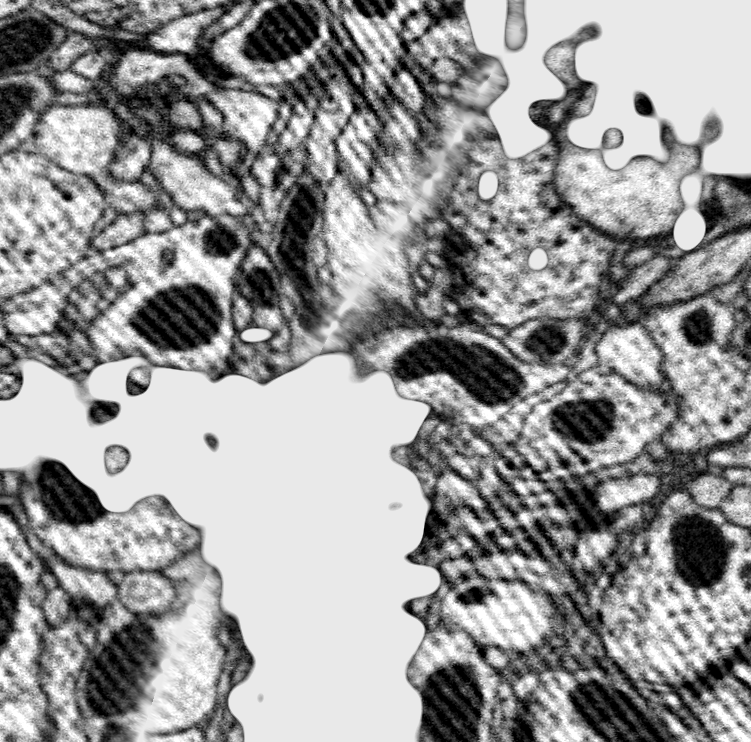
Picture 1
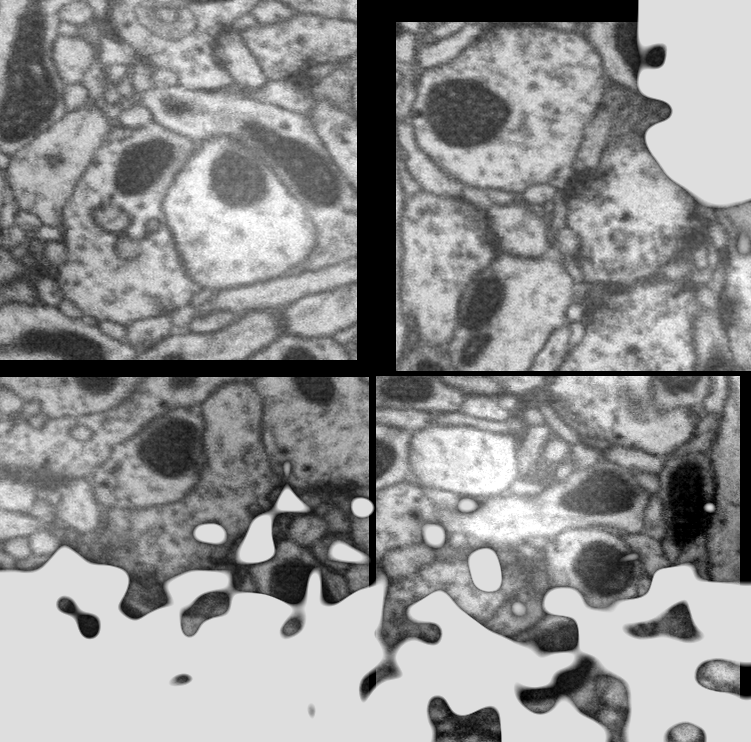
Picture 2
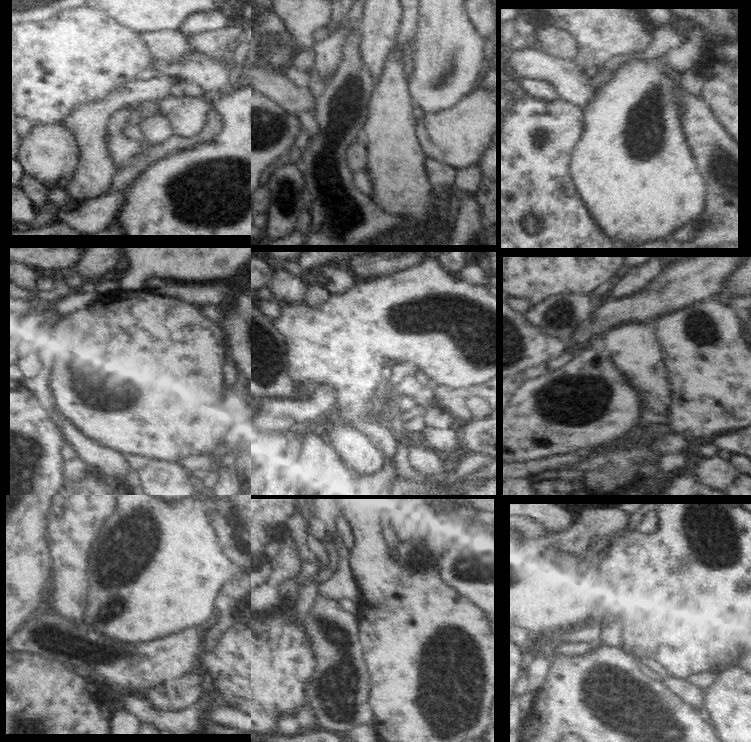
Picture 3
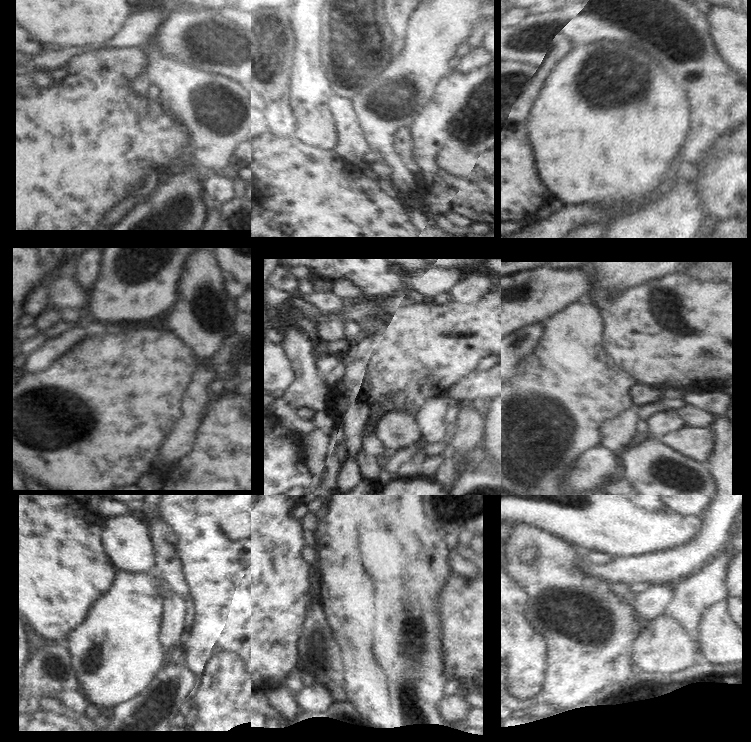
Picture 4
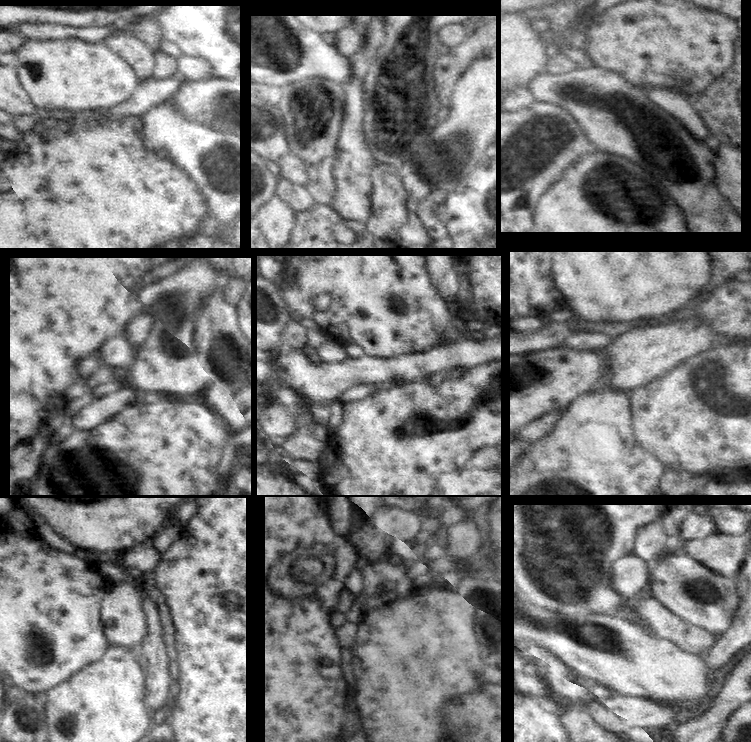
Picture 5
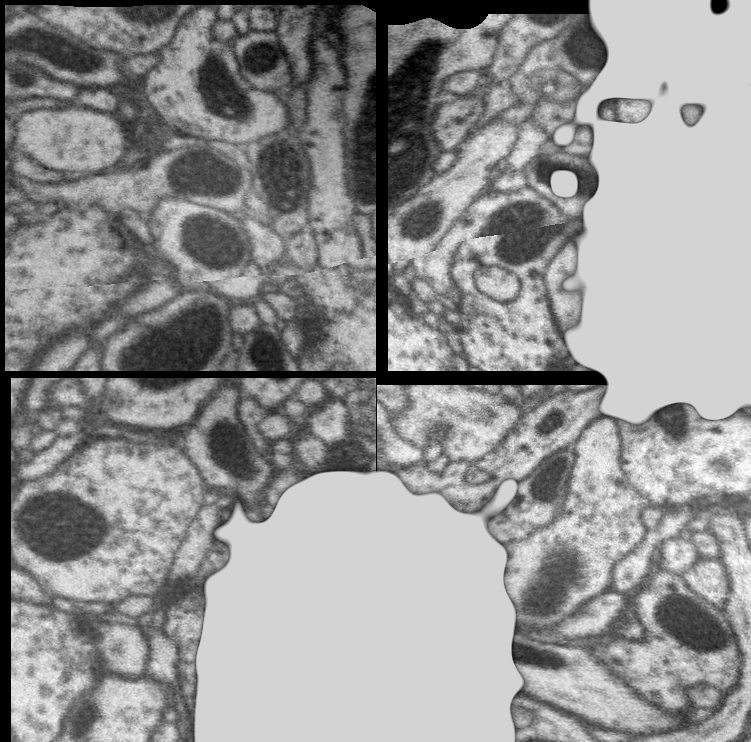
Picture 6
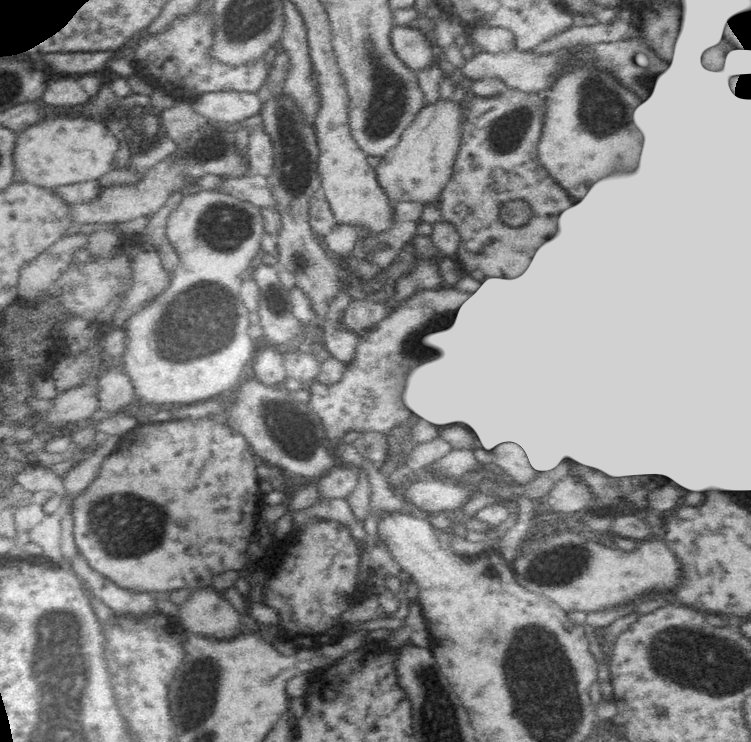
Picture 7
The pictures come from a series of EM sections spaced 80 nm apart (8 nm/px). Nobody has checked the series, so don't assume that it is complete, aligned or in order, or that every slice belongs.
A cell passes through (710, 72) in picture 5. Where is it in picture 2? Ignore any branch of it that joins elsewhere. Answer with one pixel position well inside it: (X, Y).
(286, 51)

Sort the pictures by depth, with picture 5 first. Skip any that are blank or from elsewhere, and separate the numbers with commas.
5, 4, 6, 2, 7, 3, 1

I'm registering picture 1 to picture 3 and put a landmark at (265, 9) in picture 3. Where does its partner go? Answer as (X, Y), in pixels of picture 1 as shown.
(211, 116)

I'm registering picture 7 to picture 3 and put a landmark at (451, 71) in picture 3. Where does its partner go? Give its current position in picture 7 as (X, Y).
(394, 114)

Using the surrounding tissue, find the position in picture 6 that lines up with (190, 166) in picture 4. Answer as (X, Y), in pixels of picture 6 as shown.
(211, 290)

